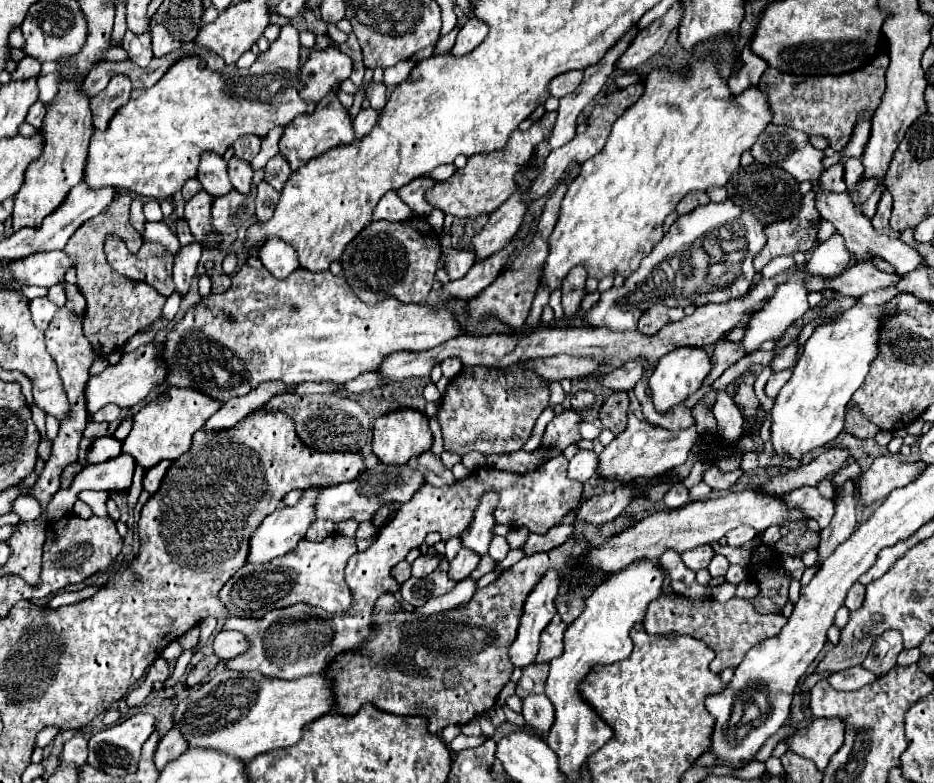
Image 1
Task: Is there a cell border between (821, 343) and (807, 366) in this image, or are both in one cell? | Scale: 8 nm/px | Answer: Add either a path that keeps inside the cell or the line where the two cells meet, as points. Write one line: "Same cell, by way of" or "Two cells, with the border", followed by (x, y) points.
Same cell, by way of (820, 356)

